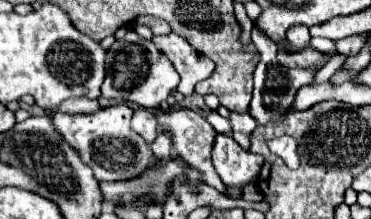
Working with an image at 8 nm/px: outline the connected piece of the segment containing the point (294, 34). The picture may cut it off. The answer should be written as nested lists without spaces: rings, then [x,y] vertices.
[[[296,26],[296,28],[290,28],[286,32],[286,38],[296,46],[296,50],[302,50],[308,46],[308,40],[311,39],[311,36],[308,36],[308,28],[304,26]]]

